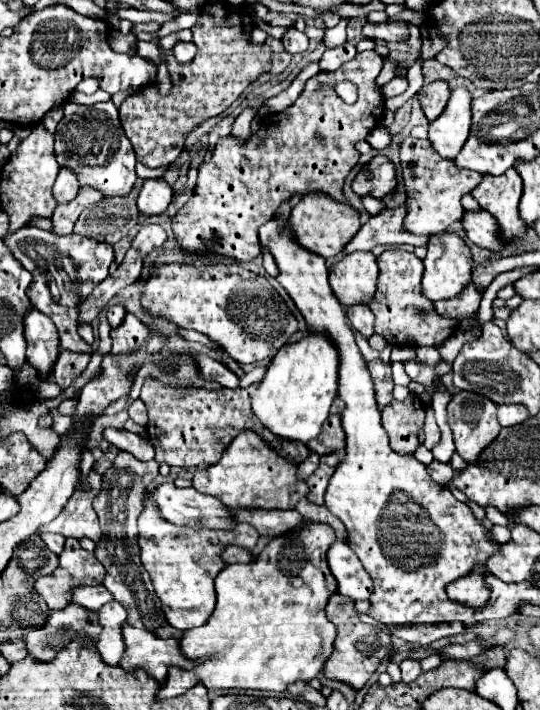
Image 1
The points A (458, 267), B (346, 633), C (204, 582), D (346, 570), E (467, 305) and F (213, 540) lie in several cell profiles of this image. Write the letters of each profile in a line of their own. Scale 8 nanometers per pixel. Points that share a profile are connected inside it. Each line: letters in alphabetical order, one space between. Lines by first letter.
A
B
C F
D
E

